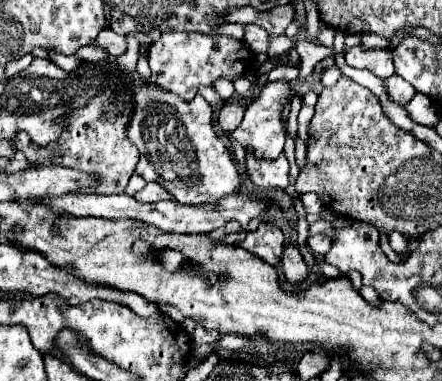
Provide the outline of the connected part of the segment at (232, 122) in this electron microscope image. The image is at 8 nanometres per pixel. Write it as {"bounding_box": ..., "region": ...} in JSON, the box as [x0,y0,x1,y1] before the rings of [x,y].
{"bounding_box":[218,103,244,133],"region":[[[226,103],[218,115],[218,123],[224,133],[232,133],[242,121],[244,107],[240,103]]]}

